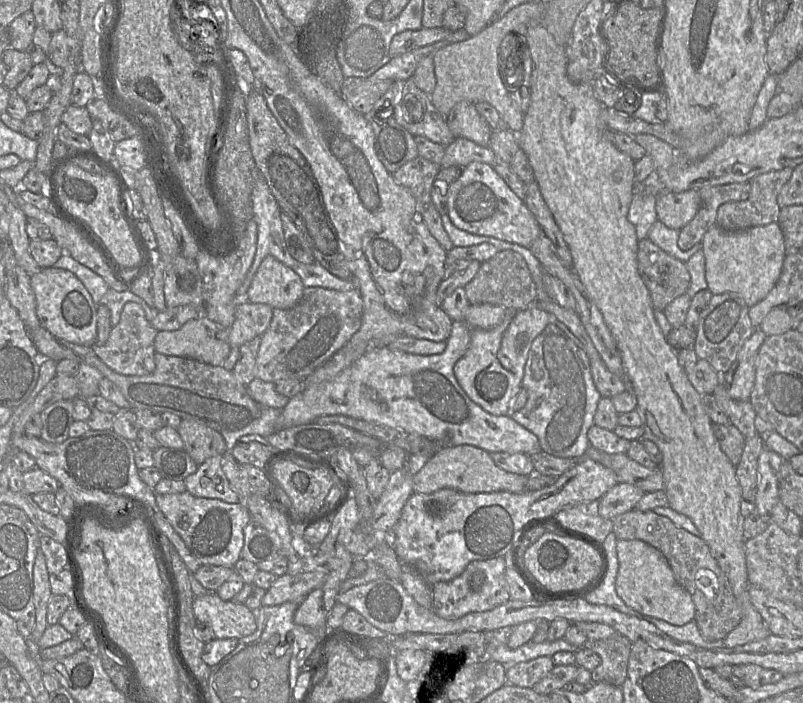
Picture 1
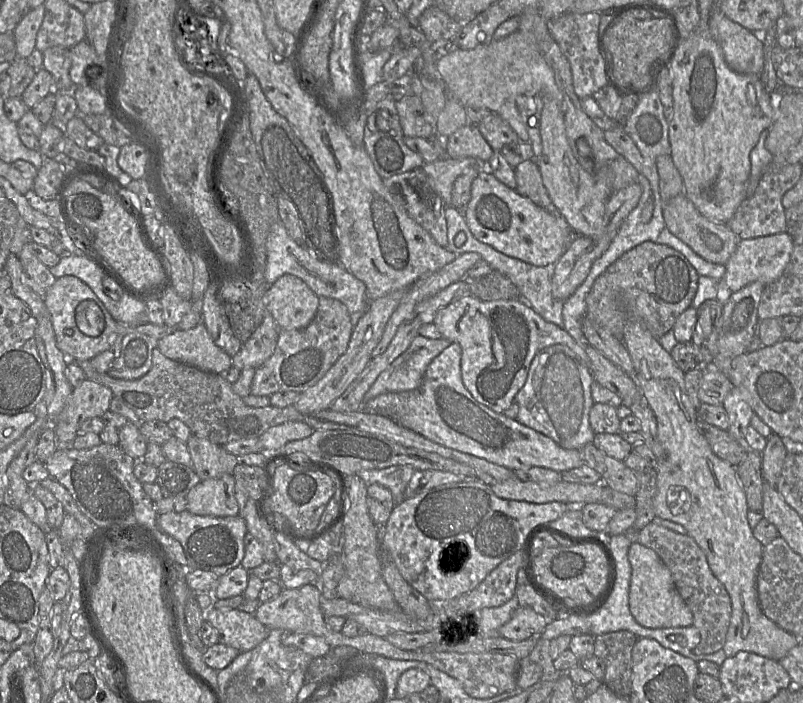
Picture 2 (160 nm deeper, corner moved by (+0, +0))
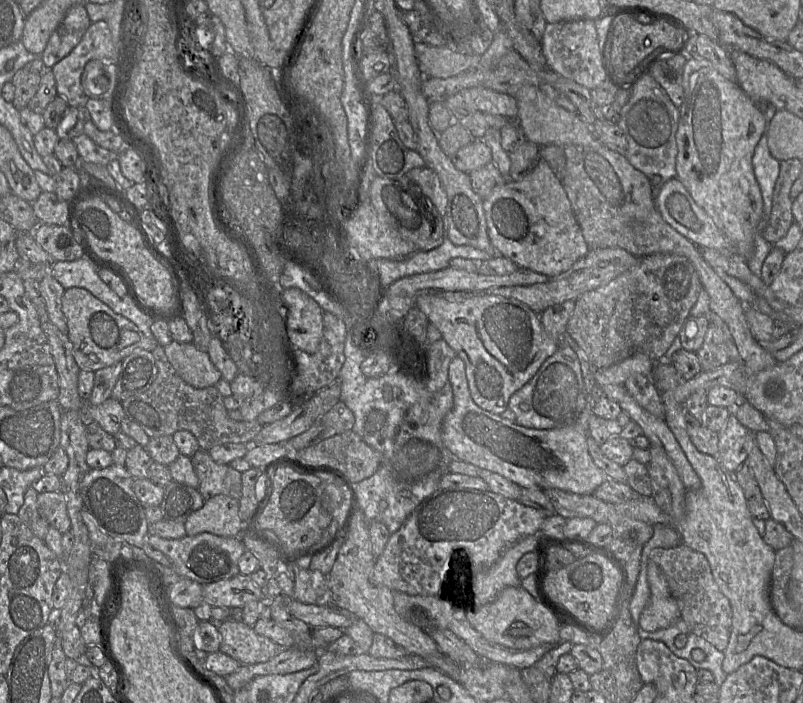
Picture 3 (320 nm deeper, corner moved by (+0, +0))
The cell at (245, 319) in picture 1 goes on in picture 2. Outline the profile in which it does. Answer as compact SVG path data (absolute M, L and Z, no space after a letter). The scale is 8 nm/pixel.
M266 309L266 315L260 325L242 344L239 352L231 357L232 366L239 371L246 367L260 367L274 353L278 335L279 327Z

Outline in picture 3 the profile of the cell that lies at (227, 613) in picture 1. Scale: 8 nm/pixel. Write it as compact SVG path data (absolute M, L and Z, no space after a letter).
M226 619L218 624L220 651L242 665L267 662L282 649L272 640L257 634L245 623Z

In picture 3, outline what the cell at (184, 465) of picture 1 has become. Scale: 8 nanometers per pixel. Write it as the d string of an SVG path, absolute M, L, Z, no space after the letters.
M172 480L164 487L161 509L165 520L185 523L188 516L204 505L198 489Z

